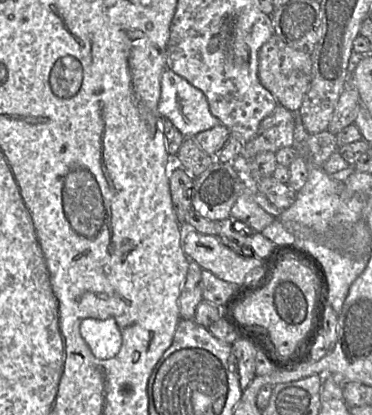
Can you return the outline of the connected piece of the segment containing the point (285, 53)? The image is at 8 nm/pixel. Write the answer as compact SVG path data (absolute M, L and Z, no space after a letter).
M273 34L259 51L258 76L261 84L271 92L279 105L297 113L311 85L312 57L286 45Z

